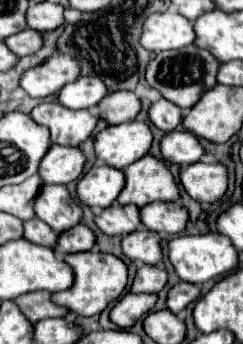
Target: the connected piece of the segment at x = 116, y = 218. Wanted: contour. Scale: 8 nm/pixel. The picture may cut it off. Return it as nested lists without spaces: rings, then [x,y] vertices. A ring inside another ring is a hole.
[[[118,202],[104,208],[100,216],[96,216],[98,228],[108,236],[126,236],[138,228],[142,228],[140,208],[138,206],[120,206]]]

